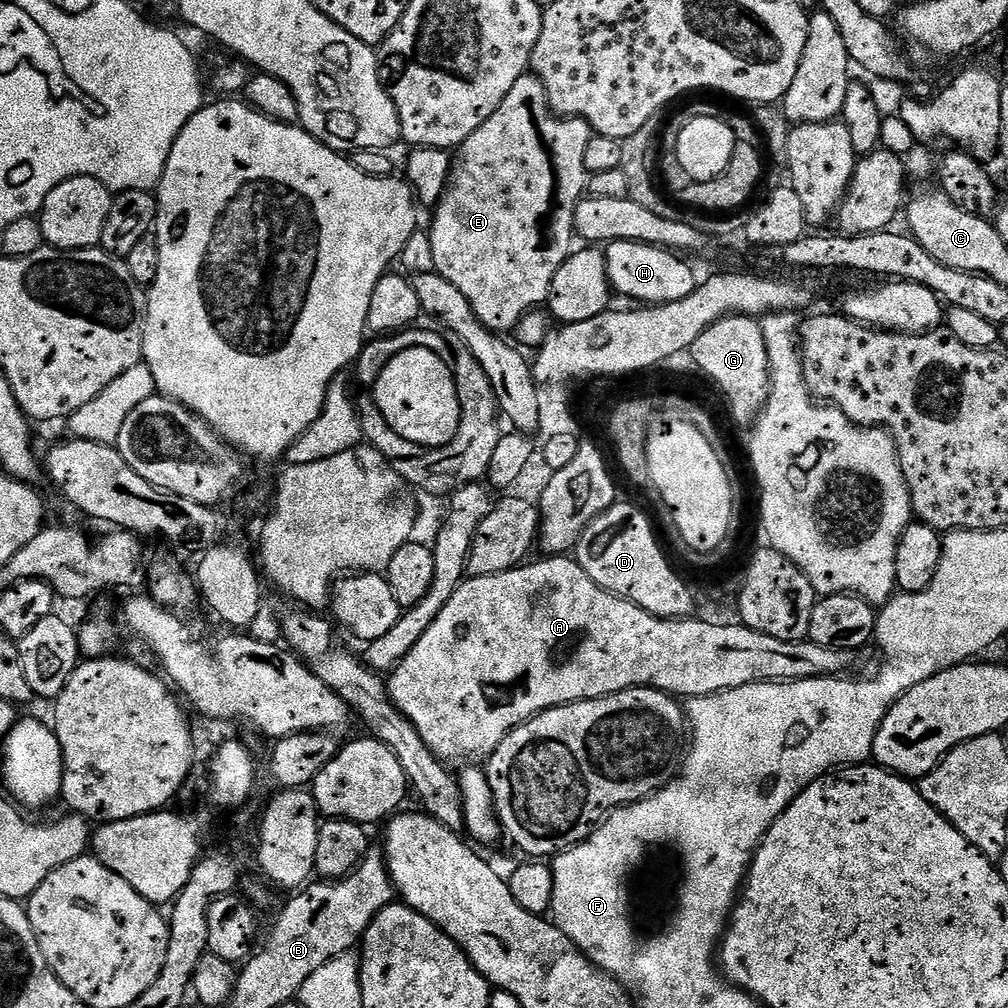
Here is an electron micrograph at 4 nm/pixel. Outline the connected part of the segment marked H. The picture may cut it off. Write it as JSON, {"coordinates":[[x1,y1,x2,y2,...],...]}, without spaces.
{"coordinates":[[616,240,607,245,604,255,611,287,617,293,619,291,630,298,640,300,636,302,657,304,681,301,698,287,698,279,696,280,691,266,683,261,683,257,670,250,656,248,651,244]]}

